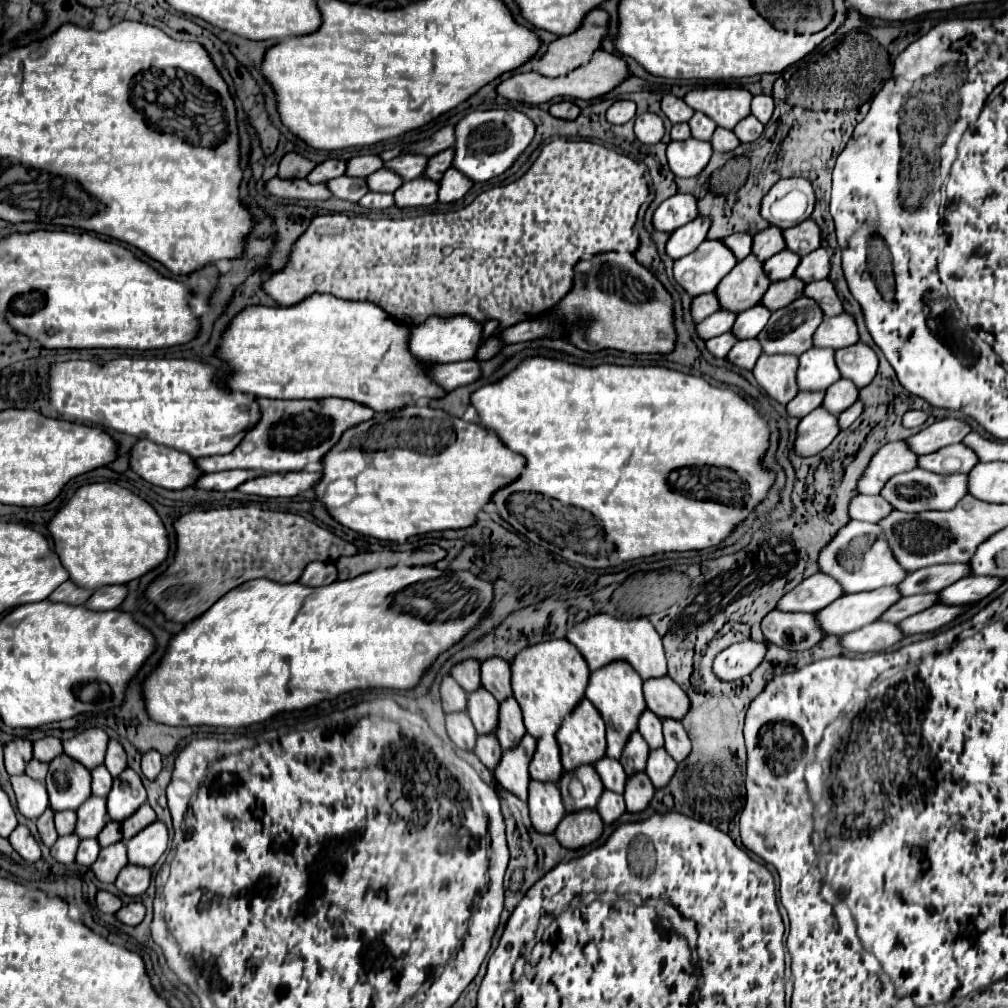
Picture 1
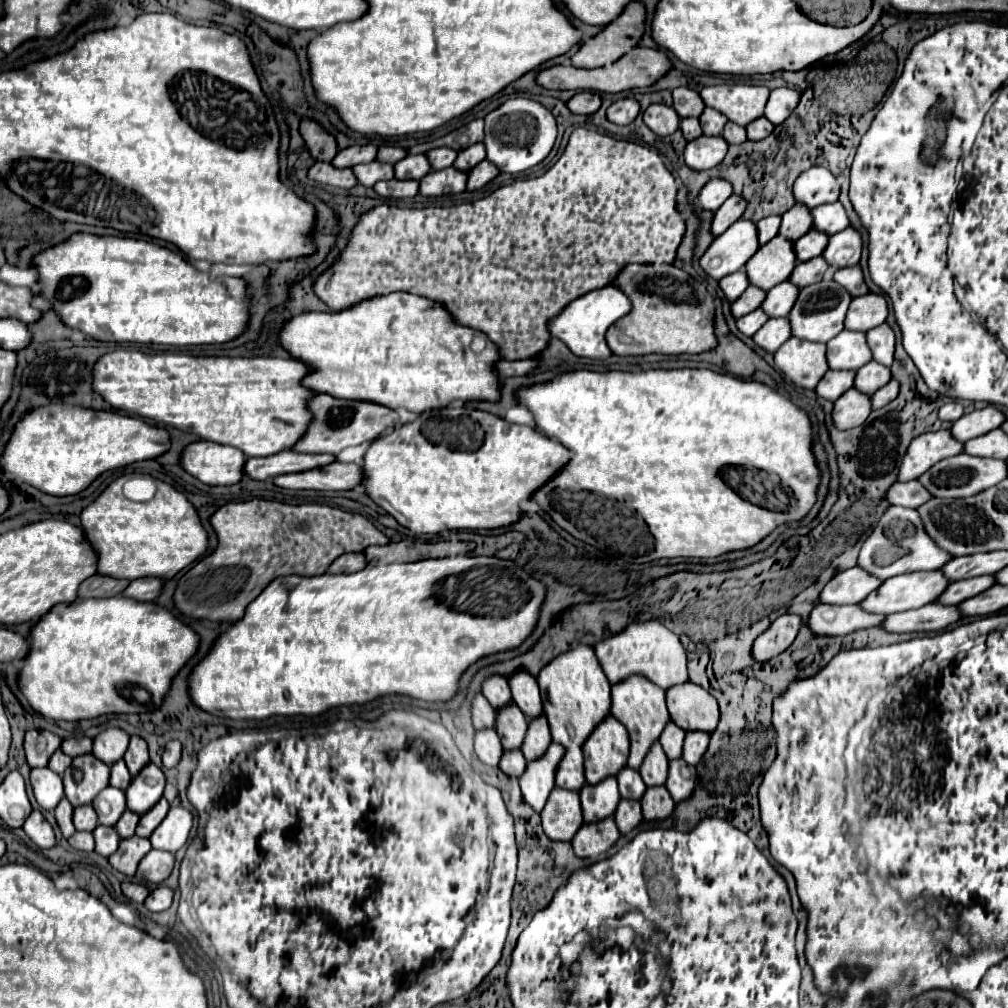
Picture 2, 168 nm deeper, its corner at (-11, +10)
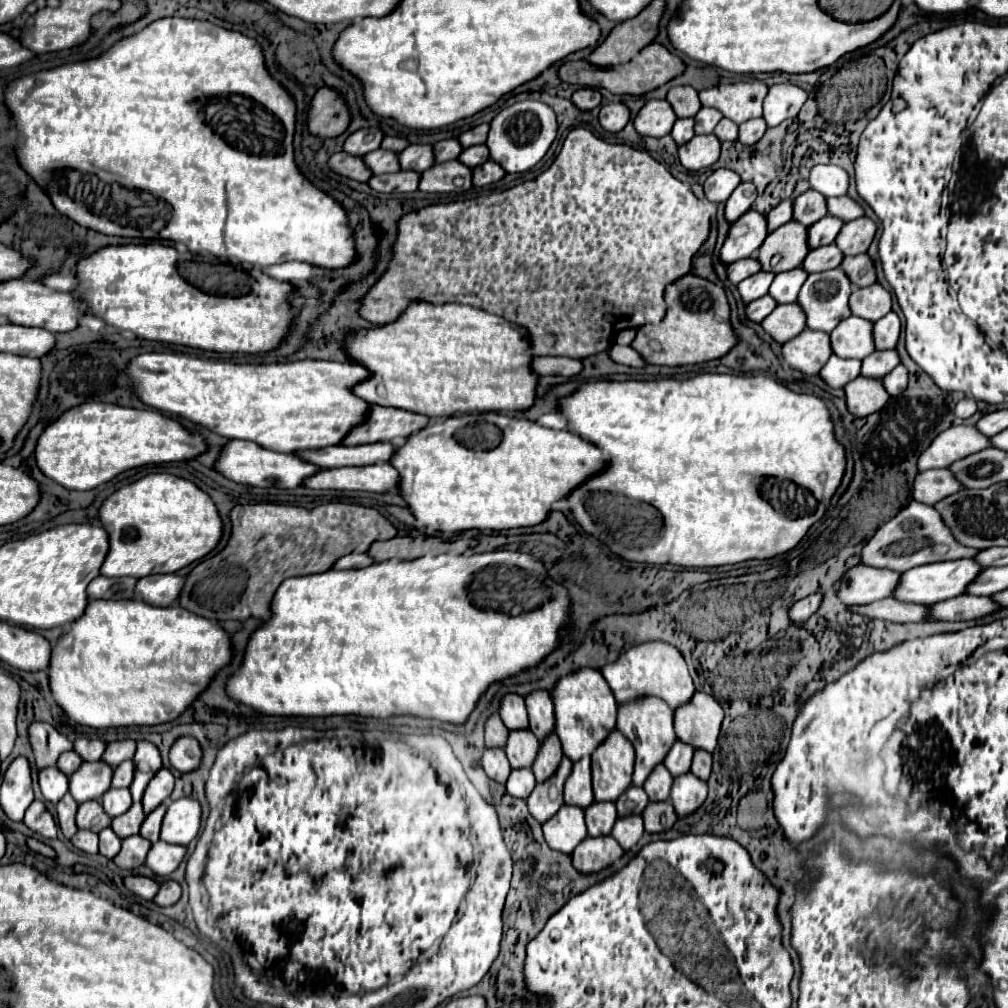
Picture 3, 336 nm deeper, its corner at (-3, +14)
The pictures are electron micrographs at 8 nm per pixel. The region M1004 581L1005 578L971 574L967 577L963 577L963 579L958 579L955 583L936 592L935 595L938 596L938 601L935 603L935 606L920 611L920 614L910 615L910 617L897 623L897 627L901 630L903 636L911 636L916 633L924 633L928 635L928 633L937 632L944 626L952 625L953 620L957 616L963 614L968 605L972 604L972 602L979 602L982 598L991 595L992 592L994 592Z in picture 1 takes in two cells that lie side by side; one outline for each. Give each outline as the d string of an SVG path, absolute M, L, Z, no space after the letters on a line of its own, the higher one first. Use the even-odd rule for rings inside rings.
M970 574L944 587L935 595L938 596L938 602L943 605L968 607L972 602L979 602L982 598L991 595L1004 581L1005 578Z
M938 601L935 606L920 611L920 614L910 615L897 623L903 636L911 636L916 633L927 634L937 632L944 626L952 625L953 620L966 611L965 606L943 605Z

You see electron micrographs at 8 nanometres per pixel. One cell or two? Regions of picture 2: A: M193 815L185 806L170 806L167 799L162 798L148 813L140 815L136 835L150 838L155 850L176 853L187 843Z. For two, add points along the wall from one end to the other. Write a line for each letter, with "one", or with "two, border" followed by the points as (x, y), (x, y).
A: two, border (170, 806), (161, 822), (150, 837)

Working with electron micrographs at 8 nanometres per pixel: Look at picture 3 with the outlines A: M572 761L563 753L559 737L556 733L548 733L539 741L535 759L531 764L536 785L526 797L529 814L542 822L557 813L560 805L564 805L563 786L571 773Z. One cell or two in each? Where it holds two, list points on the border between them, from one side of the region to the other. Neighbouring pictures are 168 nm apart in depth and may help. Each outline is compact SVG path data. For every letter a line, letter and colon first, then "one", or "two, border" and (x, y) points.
A: two, border (563, 753), (554, 772), (544, 780), (536, 782)

